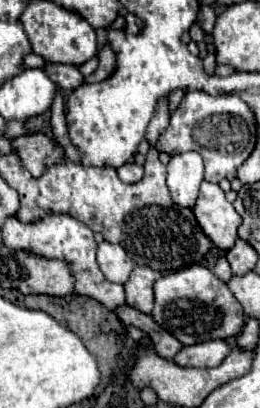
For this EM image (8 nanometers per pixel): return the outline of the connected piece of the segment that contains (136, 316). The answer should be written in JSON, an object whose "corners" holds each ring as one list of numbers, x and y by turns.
{"corners":[[124,305,124,307,120,307,120,309,116,311,116,315,120,317,122,323,134,325,134,327,138,327,140,331,144,331,144,333,152,339,156,353,158,353,160,357,164,357,164,359,174,359,174,355,184,347,174,335,170,335,168,331,164,331,150,315,142,313,142,311,136,311,136,309]]}

